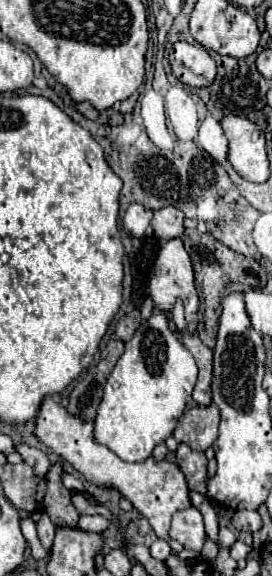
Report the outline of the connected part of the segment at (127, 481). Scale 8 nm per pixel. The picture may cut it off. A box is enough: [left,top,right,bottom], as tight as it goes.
[34,396,190,538]

